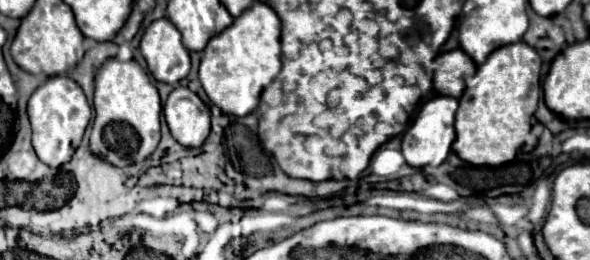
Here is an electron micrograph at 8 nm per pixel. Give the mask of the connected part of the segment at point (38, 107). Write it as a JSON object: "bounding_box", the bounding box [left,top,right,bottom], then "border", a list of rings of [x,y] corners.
{"bounding_box":[28,75,92,167],"border":[[[68,75],[50,77],[46,79],[30,97],[28,101],[28,117],[32,123],[32,147],[42,163],[48,167],[60,167],[68,163],[78,149],[84,131],[90,123],[92,109],[76,81],[72,81]]]}

